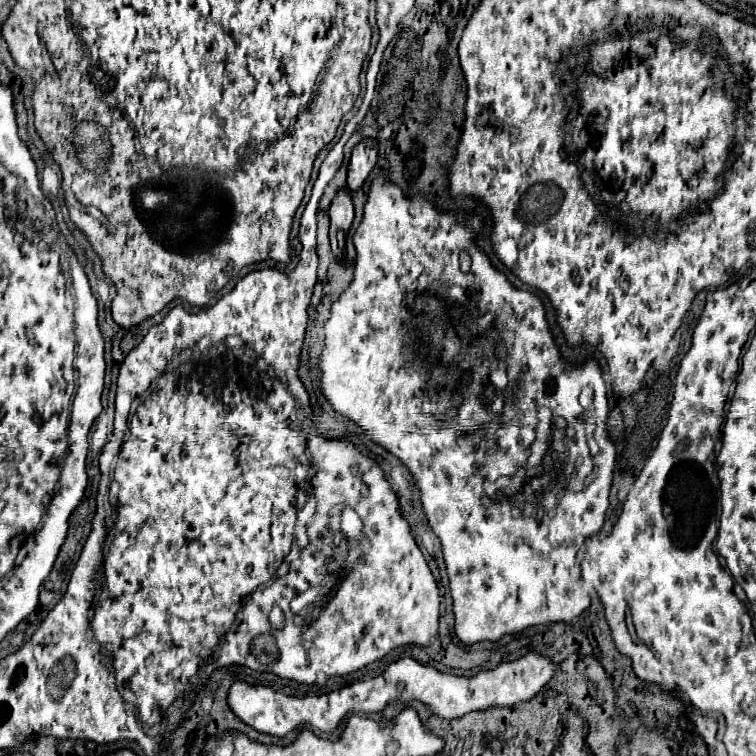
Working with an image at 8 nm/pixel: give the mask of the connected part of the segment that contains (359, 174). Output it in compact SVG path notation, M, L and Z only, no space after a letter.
M362 138L350 156L350 164L348 164L348 188L350 190L358 190L364 180L368 178L368 174L372 172L372 168L376 166L378 160L378 146L374 138Z

